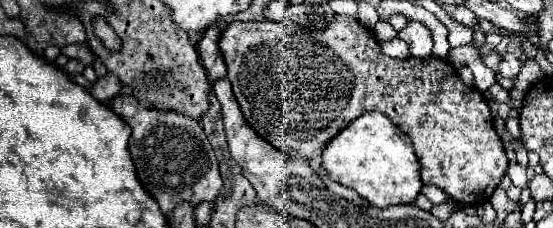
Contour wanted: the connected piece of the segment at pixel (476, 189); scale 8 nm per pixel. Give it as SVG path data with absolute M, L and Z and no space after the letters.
M335 16L325 30L305 30L291 20L231 22L221 32L219 50L227 64L227 78L231 80L233 94L245 120L261 138L285 152L297 152L309 160L317 160L321 156L321 146L325 146L337 130L367 110L377 110L391 118L391 122L413 140L421 164L421 182L441 188L449 198L463 206L485 204L507 172L509 160L501 138L495 132L493 116L483 94L465 86L455 66L447 60L435 56L397 60L383 54L375 34L357 18Z

